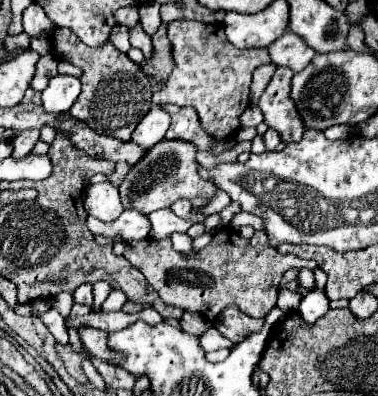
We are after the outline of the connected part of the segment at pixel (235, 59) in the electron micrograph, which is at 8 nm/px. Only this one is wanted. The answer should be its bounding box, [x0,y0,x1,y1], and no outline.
[155,20,271,138]

